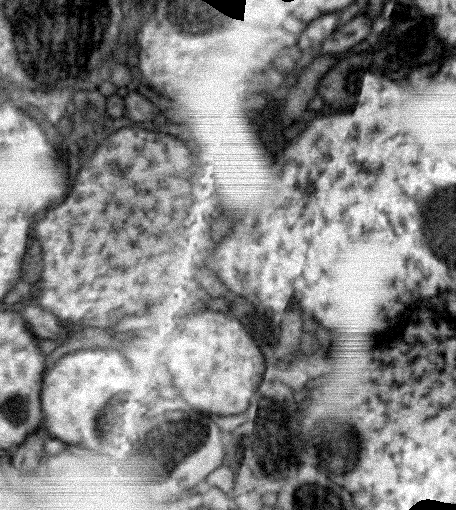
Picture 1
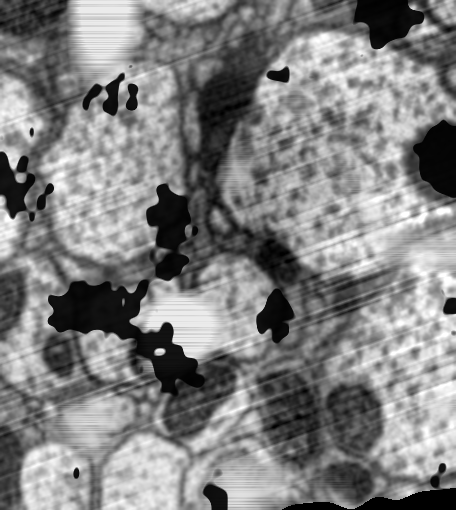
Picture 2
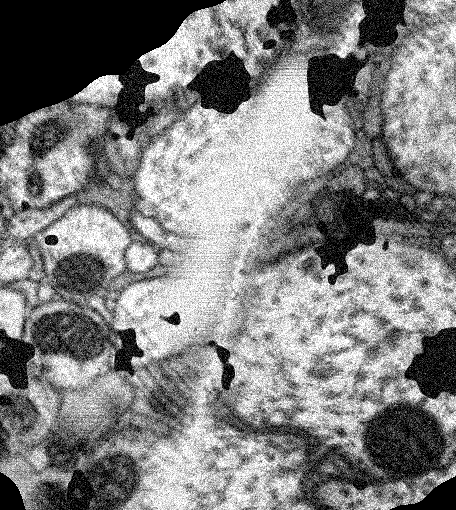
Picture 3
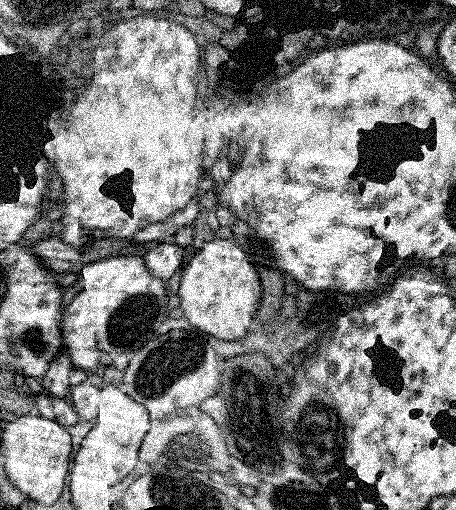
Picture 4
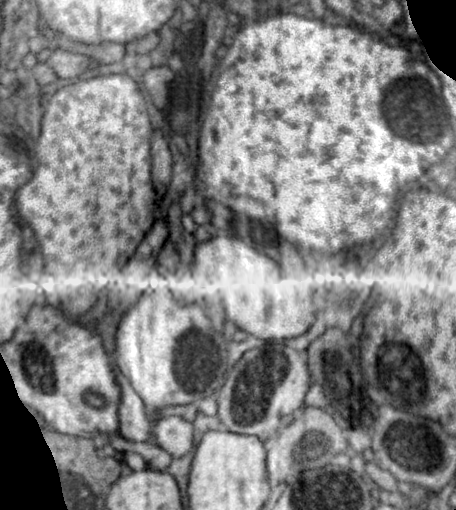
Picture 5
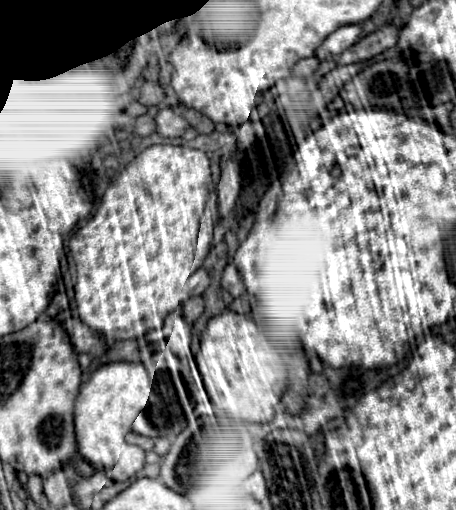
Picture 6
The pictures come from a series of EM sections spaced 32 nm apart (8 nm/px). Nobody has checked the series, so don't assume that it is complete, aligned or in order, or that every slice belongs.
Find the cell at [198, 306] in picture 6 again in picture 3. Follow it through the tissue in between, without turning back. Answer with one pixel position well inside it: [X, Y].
[166, 257]

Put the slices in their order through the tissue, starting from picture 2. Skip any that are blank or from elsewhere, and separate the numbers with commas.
2, 6, 1, 4, 5, 3

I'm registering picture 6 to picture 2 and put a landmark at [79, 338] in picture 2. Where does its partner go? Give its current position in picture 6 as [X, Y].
[77, 414]

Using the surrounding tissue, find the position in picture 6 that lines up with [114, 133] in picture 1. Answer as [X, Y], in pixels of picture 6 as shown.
[141, 151]

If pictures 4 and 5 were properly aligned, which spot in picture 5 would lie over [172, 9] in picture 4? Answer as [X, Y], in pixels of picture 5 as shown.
[96, 66]

